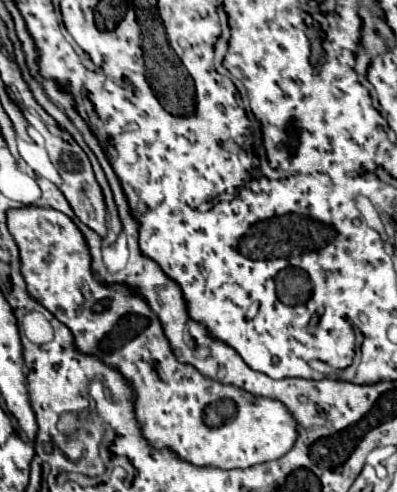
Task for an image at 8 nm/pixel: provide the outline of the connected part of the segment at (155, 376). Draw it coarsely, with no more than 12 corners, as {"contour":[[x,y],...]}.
{"contour":[[10,209],[28,293],[118,369],[154,449],[280,459],[280,401],[178,363],[158,317],[90,271],[60,211]]}

